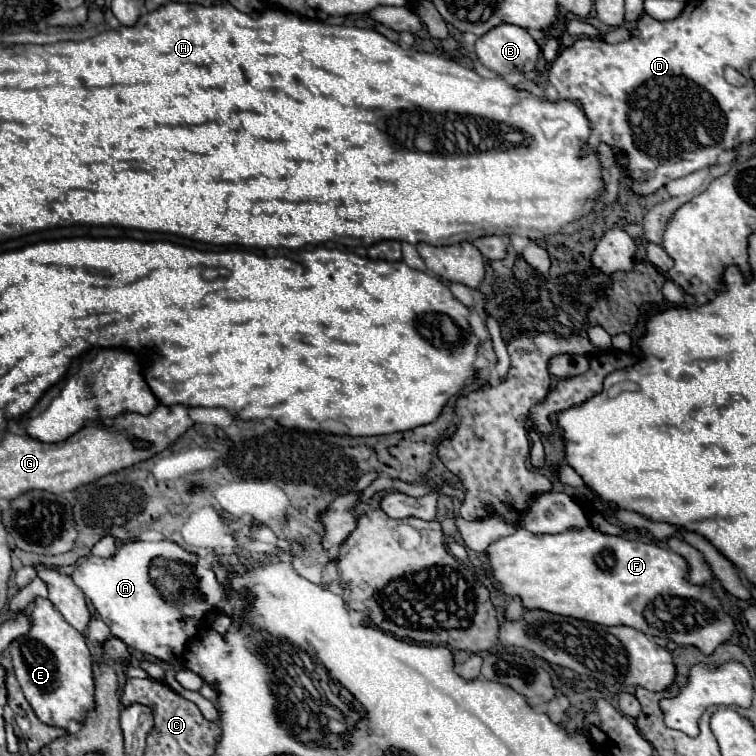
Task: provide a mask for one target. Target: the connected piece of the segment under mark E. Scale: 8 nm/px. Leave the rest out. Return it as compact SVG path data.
M35 598L33 610L29 614L31 628L27 634L15 638L7 650L11 654L15 678L35 710L37 718L49 726L67 728L69 720L85 718L85 712L93 710L93 672L91 654L85 636L65 622L61 612L47 600Z

